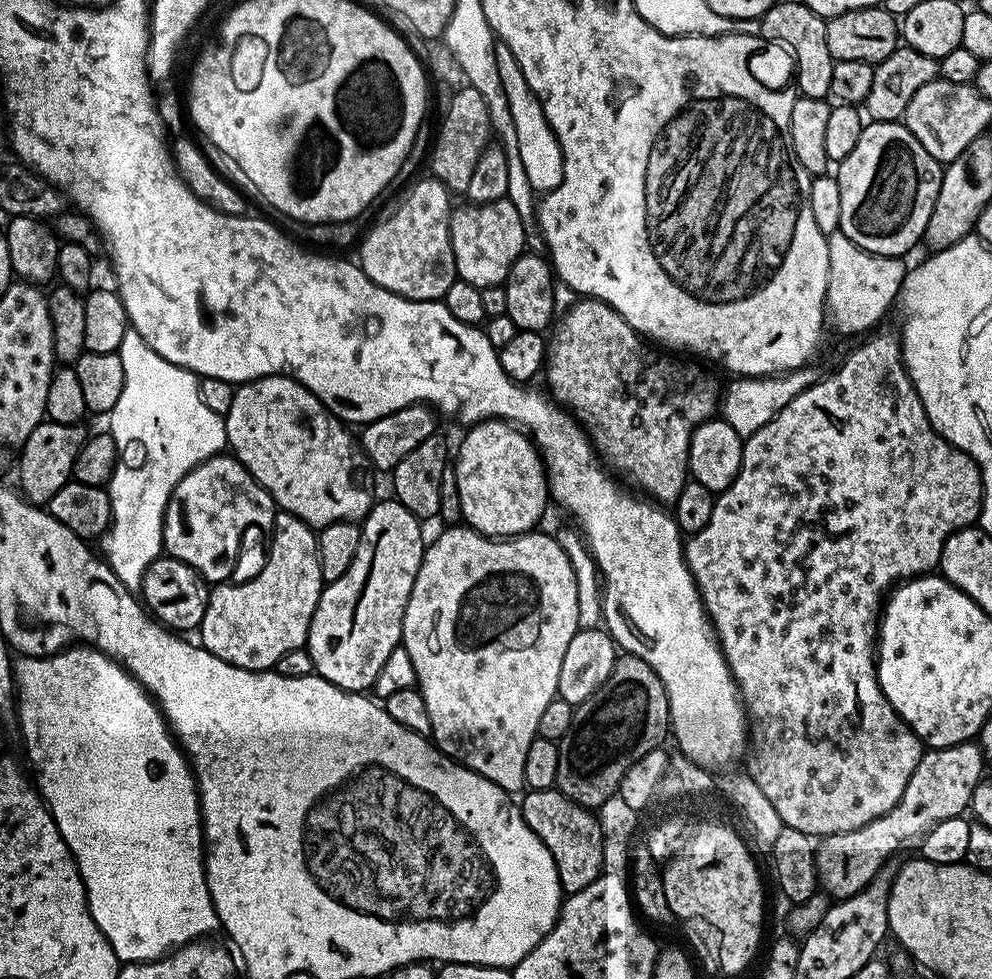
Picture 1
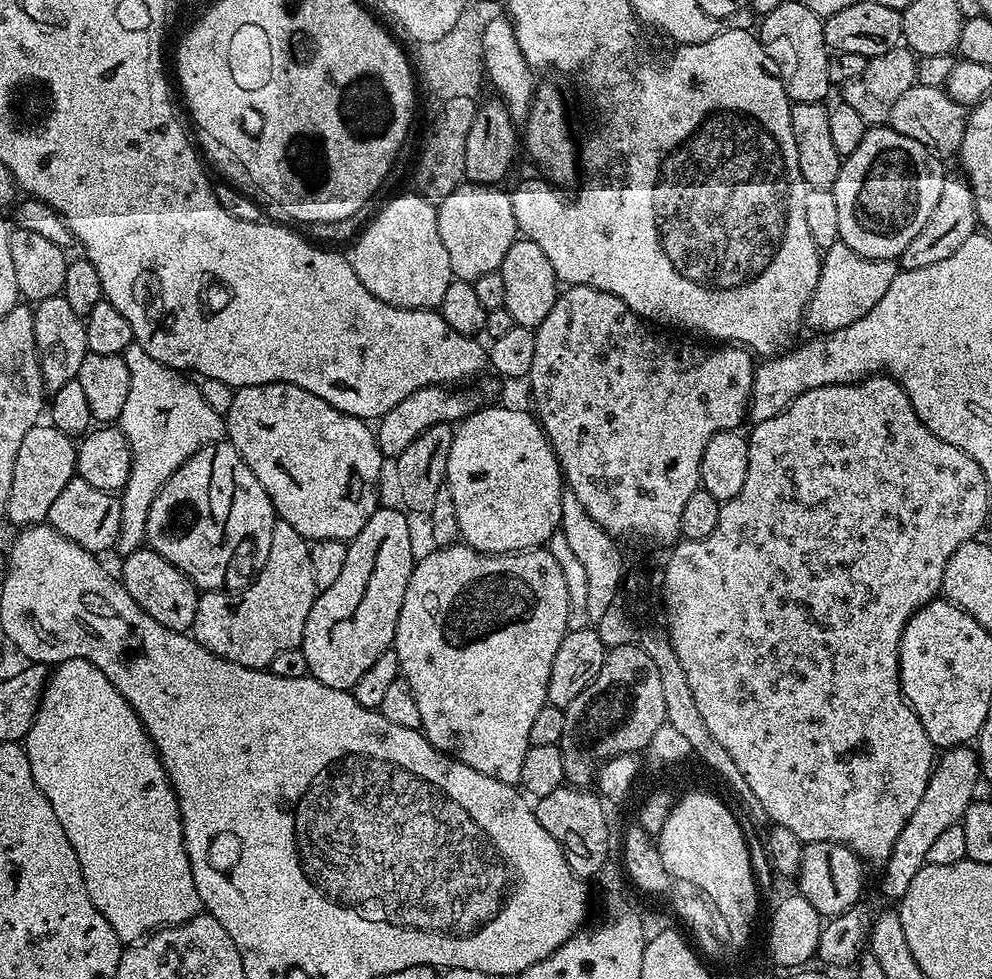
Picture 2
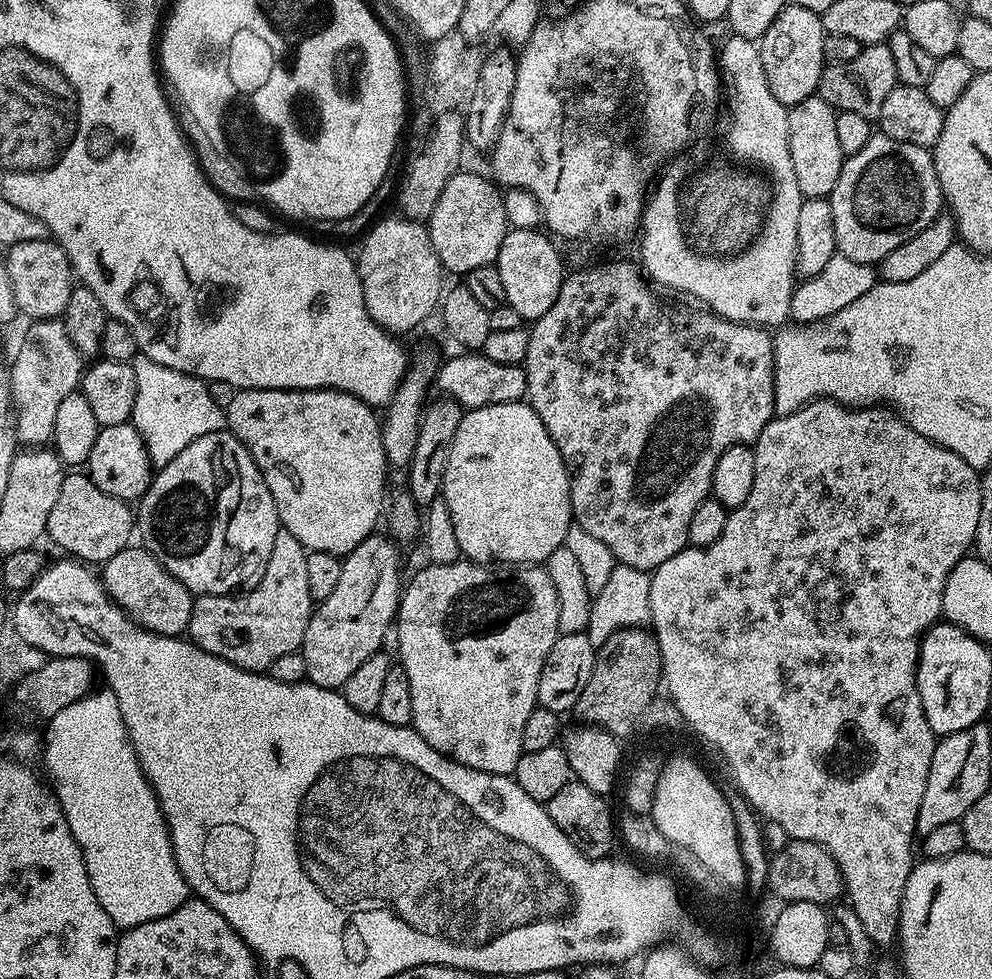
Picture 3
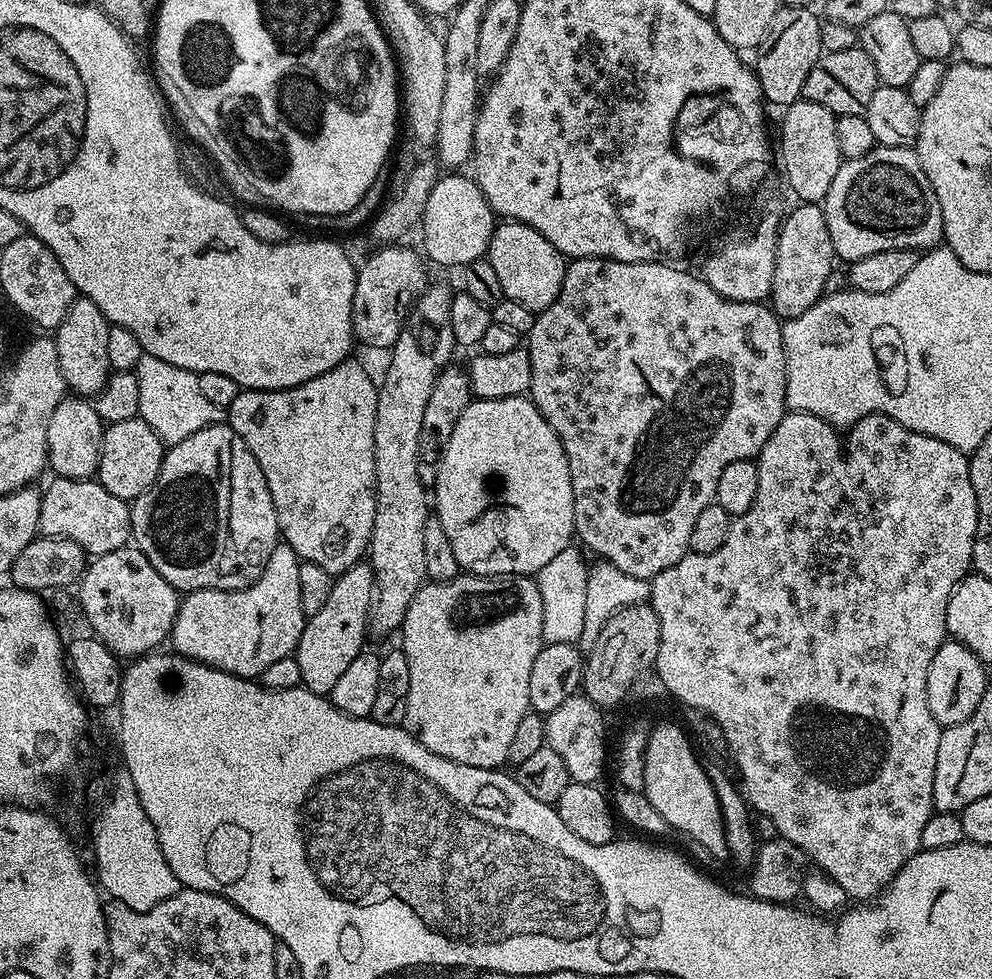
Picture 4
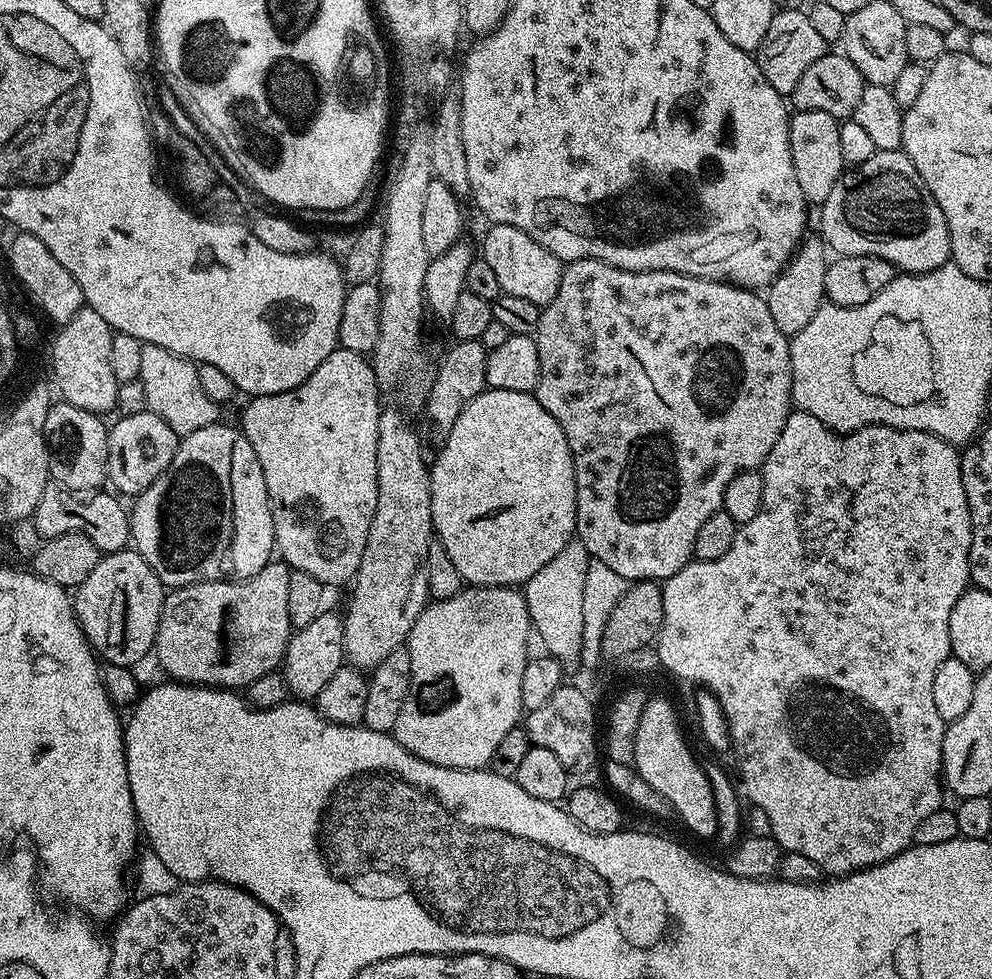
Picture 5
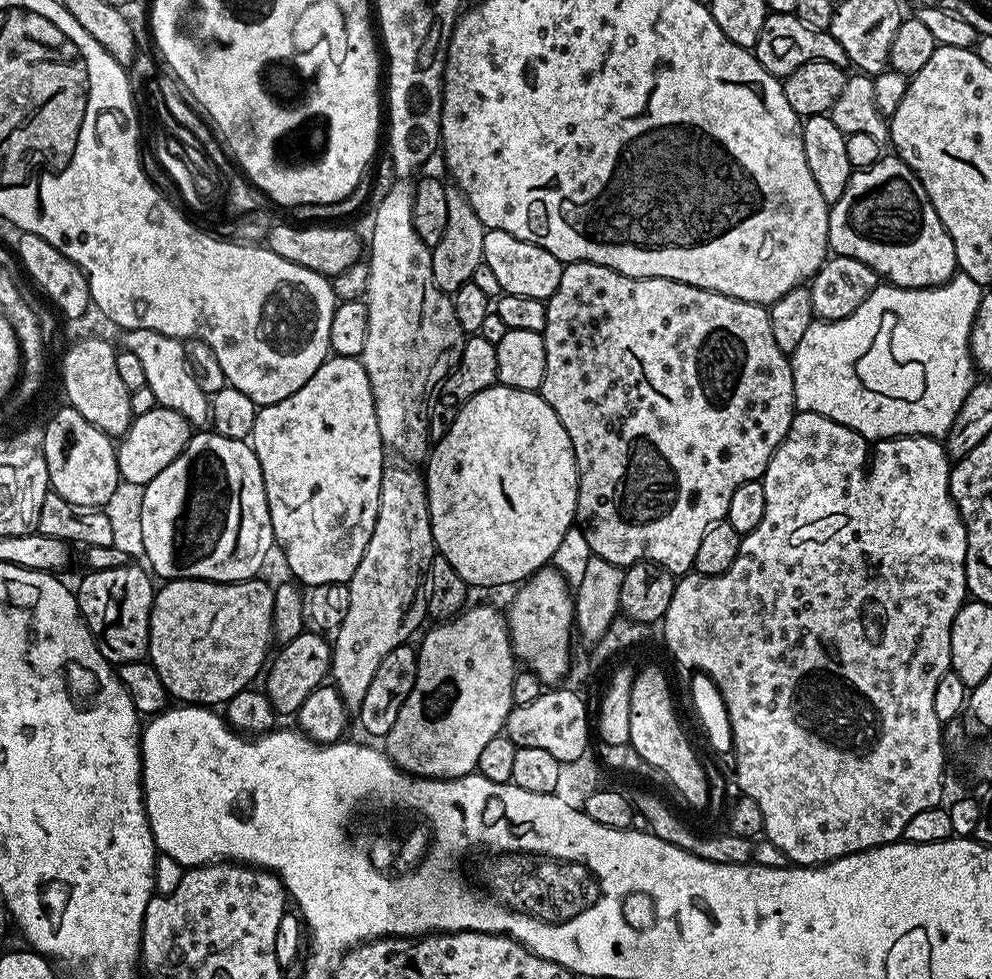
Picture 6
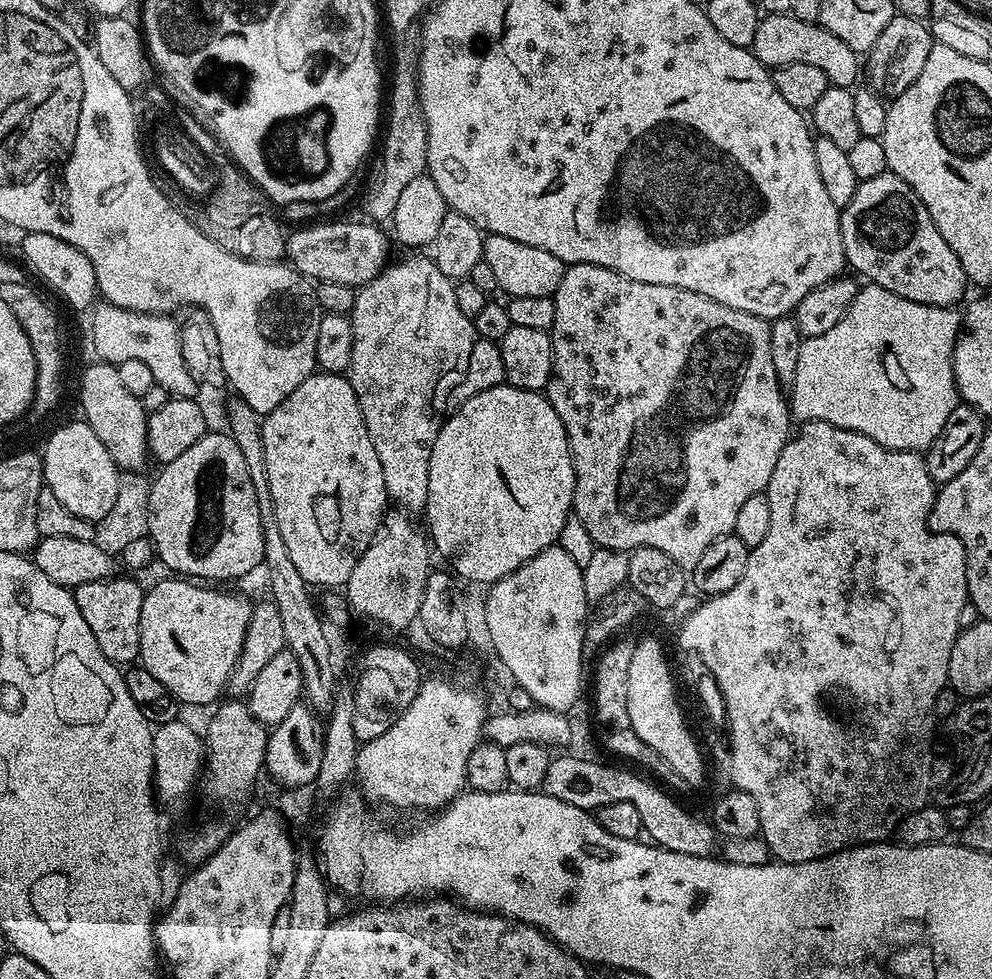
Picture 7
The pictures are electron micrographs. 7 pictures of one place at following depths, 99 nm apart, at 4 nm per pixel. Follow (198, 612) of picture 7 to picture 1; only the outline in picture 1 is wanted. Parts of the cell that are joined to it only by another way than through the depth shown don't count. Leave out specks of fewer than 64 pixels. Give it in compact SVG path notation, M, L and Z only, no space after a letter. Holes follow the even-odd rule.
M277 511L270 535L272 535L272 545L268 548L268 561L265 562L264 569L257 576L252 576L241 584L217 583L208 593L206 614L202 614L202 622L198 629L199 643L206 651L222 658L222 662L230 662L230 666L238 666L242 670L251 672L275 669L282 654L307 645L310 622L314 618L318 598L326 583L322 578L318 558L317 533L309 524L302 522L302 518L294 514Z

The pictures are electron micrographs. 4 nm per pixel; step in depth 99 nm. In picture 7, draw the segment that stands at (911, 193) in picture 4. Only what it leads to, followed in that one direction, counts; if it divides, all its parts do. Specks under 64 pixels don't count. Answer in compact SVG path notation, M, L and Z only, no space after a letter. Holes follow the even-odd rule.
M892 172L857 183L854 198L841 211L840 233L844 259L853 273L861 272L867 283L882 286L882 290L890 290L910 302L951 308L959 305L964 287L969 287L970 281L962 270L962 262L958 262L958 254L938 234L930 210Z

